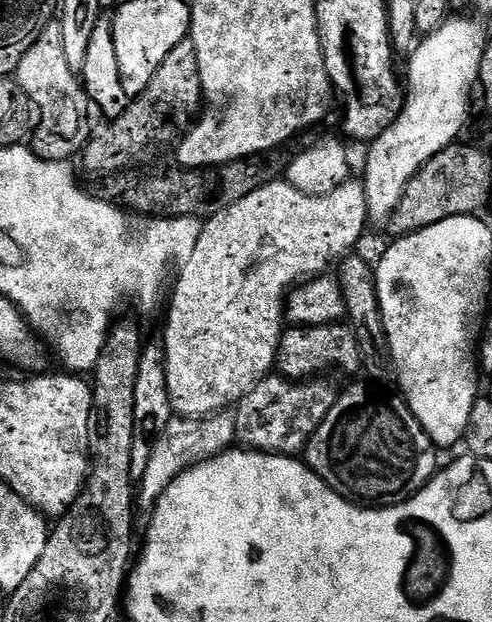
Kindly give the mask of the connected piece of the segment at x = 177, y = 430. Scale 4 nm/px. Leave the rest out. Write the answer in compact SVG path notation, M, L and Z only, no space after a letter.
M232 412L214 413L212 417L178 417L174 416L167 423L167 431L159 435L159 443L155 443L155 451L151 451L151 460L147 463L147 471L139 478L139 505L145 511L152 510L157 500L167 491L175 478L193 465L203 463L207 459L224 453L237 441L237 418Z

